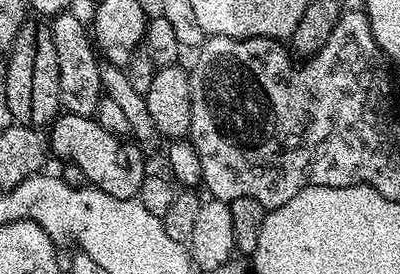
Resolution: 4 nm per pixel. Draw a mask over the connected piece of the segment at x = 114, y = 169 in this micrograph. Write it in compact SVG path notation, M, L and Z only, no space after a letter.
M63 112L49 126L50 152L56 158L75 161L78 169L87 177L89 184L95 189L104 191L116 199L137 198L141 183L148 174L146 157L141 148L133 140L121 141L116 135L104 131L94 117L81 117L75 113Z

